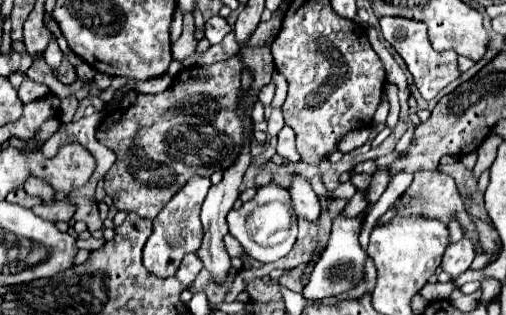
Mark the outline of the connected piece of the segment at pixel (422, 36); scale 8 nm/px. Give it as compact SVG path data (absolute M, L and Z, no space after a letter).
M383 17L381 19L381 31L383 37L395 47L395 51L403 57L403 61L407 63L407 69L413 75L413 81L419 89L419 93L423 95L423 99L431 101L437 97L437 93L447 87L451 81L459 79L461 71L457 67L457 55L447 55L447 53L439 53L431 47L429 37L427 37L427 25L421 21L413 21L413 19L405 19L405 17Z

